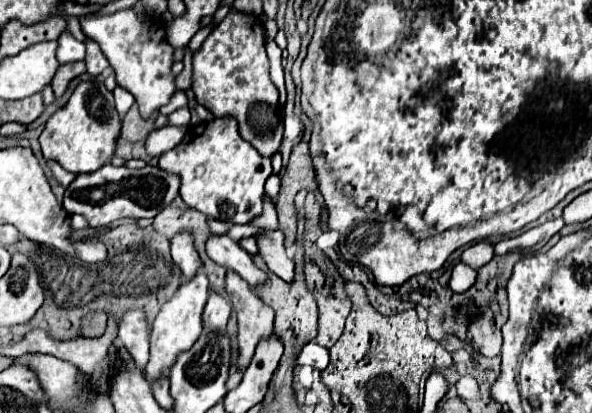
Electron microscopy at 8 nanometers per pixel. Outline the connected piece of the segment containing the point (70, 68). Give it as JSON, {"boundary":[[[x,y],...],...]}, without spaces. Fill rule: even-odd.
{"boundary":[[[75,61],[75,63],[65,63],[57,69],[51,85],[53,85],[53,91],[55,91],[55,97],[61,97],[61,93],[67,89],[69,81],[77,75],[81,75],[85,71],[85,61]]]}

